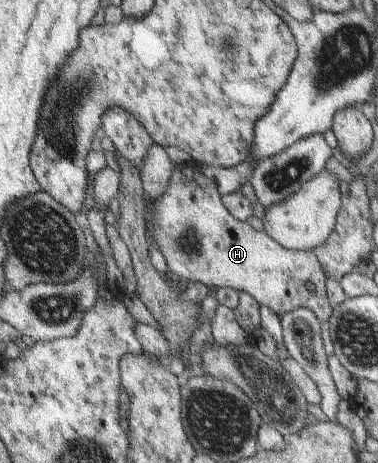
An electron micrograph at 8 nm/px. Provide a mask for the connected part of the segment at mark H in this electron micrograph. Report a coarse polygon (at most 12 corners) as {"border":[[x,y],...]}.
{"border":[[193,163],[144,201],[167,270],[278,316],[333,309],[309,250],[240,222]]}

